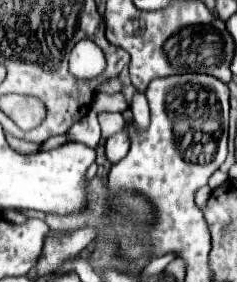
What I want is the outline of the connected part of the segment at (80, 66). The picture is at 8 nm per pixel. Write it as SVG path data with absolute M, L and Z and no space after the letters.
M83 39L71 51L69 71L79 81L91 81L91 79L97 79L105 71L107 67L105 63L107 61L105 61L103 49L95 45L95 41Z

